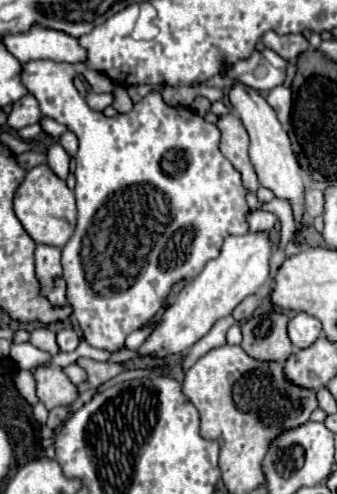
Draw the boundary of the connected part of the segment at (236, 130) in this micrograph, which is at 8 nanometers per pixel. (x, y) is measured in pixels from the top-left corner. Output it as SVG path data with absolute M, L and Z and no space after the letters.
M227 114L227 116L219 118L217 126L221 130L221 152L223 152L223 156L241 174L245 190L255 194L259 188L259 182L257 182L257 174L253 170L253 164L249 160L249 152L247 152L249 136L247 136L243 122L235 114Z

